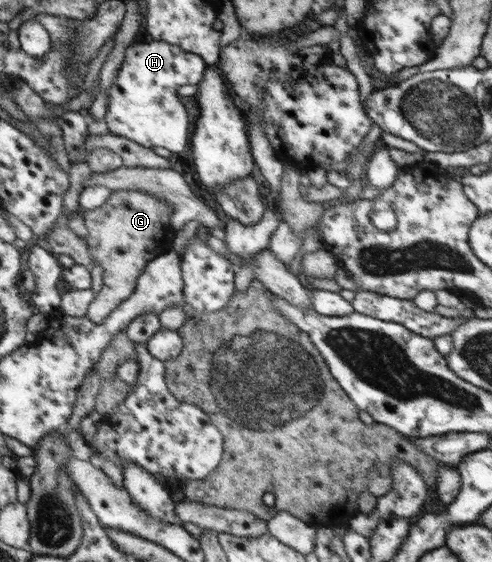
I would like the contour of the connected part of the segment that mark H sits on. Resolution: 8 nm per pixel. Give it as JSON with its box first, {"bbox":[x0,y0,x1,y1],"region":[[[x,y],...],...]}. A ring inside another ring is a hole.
{"bbox":[104,39,208,153],"region":[[[139,39],[129,45],[124,52],[123,64],[117,71],[117,76],[107,90],[107,112],[104,120],[112,134],[124,136],[147,148],[160,146],[173,152],[182,153],[189,138],[189,116],[185,106],[179,101],[178,86],[197,85],[203,80],[208,64],[196,54],[178,50],[169,42]]]}

